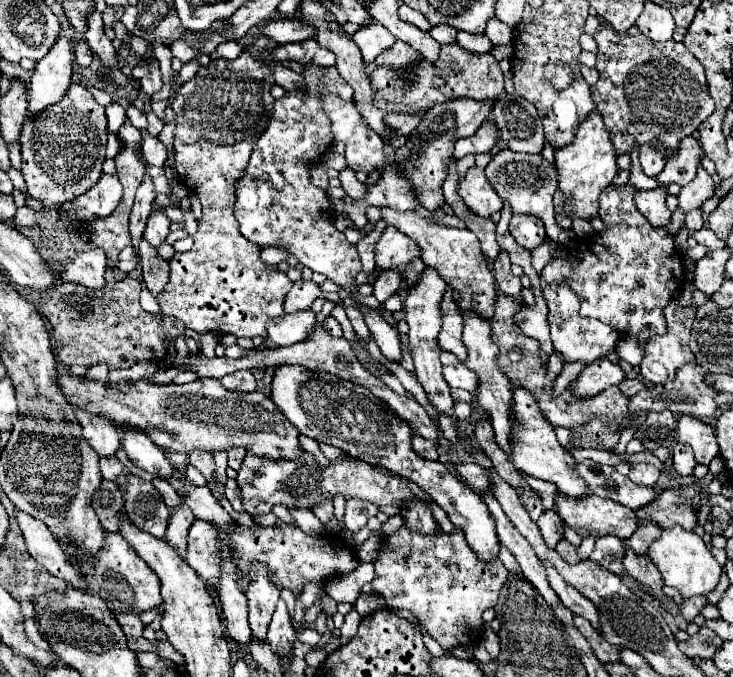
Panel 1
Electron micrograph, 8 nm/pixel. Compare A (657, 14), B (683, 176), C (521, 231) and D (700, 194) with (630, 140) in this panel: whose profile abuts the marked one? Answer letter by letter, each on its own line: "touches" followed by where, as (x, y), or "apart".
A: touches (649, 37)
B: touches (679, 145)
C: apart
D: apart

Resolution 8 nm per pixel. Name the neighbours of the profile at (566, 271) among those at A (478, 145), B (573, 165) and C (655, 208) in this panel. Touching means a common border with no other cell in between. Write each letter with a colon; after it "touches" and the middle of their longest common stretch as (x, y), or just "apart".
A: apart
B: touches (598, 199)
C: touches (642, 214)

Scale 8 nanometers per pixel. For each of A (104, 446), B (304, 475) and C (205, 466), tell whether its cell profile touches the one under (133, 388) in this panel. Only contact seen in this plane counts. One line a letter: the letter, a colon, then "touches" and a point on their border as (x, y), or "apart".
A: touches (101, 416)
B: touches (274, 459)
C: touches (200, 450)

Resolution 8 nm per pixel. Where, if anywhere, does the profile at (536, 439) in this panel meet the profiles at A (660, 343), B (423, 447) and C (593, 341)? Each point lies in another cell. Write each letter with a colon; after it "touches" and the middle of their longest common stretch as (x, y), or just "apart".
A: apart
B: apart
C: apart

